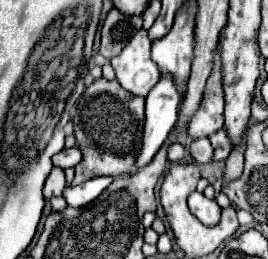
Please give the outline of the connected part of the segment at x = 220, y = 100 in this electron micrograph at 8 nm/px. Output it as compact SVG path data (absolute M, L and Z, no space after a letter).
M220 43L212 61L212 73L206 83L204 101L188 121L188 135L192 139L210 137L224 127L224 91L222 91L222 65L220 65Z

